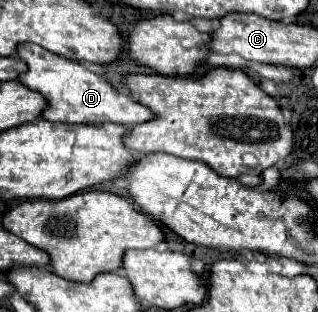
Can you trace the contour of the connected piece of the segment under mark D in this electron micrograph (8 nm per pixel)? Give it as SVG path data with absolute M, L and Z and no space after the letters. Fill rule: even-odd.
M33 43L17 45L17 57L23 63L27 63L27 71L19 75L19 81L43 95L47 105L41 111L41 117L47 121L53 123L55 121L59 123L107 123L109 121L109 123L119 123L129 127L141 121L149 121L149 117L153 117L149 109L139 105L129 95L119 93L101 75L95 75L93 71L85 69L77 61L55 55Z

